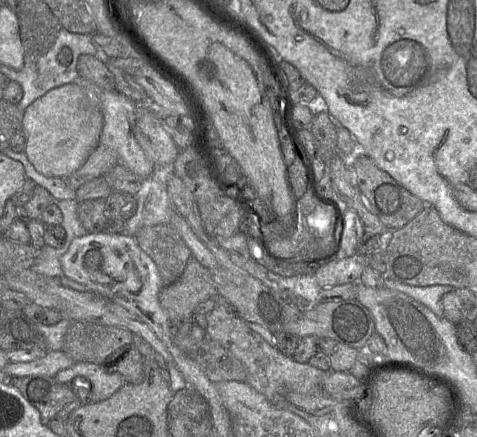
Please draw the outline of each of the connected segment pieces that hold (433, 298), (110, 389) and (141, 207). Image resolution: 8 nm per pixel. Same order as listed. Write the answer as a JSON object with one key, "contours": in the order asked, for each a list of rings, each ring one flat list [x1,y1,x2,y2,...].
{"contours":[[[383,275,381,276,383,277,384,286,386,288,405,293,428,307,436,316,444,317,441,298,445,293,452,291,453,287,448,285,416,287,384,277]],[[75,362,69,368,58,372,55,379,67,385,88,380,90,383,88,402,106,400,126,384,125,378,120,373,110,373,102,365,87,362]],[[173,165,154,166,152,175,141,180,141,187,134,195,137,210,125,223,125,234,135,236,145,226,170,224,173,209,165,183,172,175]]]}

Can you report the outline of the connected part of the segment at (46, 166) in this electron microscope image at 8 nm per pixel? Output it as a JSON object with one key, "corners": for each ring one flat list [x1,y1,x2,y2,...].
{"corners":[[77,83,55,87,24,110,22,131,26,138,24,153,34,168,47,177,68,178,98,146,103,127,100,105,91,102]]}

